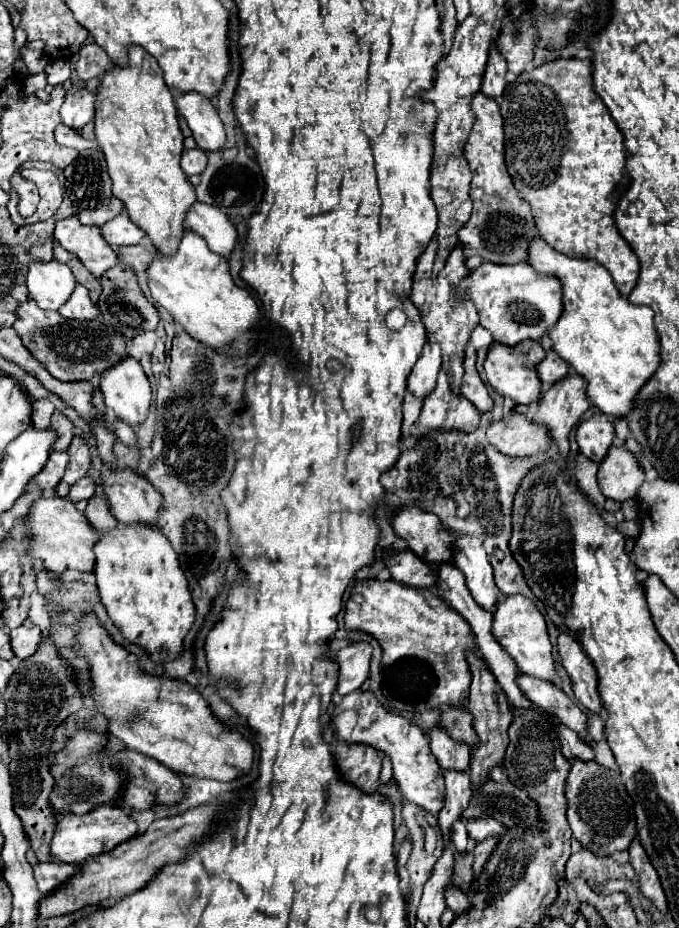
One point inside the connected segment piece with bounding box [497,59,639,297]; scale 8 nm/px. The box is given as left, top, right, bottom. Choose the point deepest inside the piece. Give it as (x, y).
(566, 155)

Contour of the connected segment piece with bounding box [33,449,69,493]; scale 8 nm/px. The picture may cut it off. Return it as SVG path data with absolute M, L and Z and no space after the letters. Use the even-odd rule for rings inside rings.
M53 449L53 453L49 453L49 461L45 463L45 467L33 477L33 483L37 483L43 489L43 493L51 493L53 487L63 479L67 461L69 461L67 451Z

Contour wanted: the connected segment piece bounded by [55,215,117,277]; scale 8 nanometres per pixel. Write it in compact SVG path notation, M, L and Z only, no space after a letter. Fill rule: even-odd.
M75 215L69 219L57 221L55 239L61 243L63 249L67 249L69 253L75 253L95 277L101 277L107 269L117 265L117 255L103 241L99 227L81 225Z

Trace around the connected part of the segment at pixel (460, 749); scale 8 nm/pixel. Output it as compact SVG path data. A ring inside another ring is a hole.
M433 727L429 731L429 739L431 739L431 751L443 769L455 769L455 771L469 769L469 745L453 741L453 737L449 737L449 733L445 733L445 729L441 727Z

